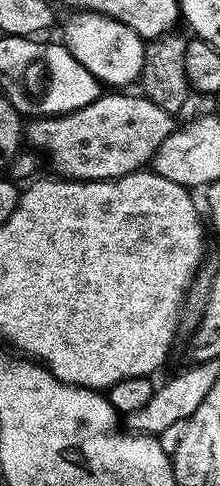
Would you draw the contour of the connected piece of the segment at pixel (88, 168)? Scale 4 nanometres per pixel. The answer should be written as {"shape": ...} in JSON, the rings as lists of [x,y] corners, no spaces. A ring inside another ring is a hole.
{"shape":[[[104,92],[81,110],[56,117],[33,117],[26,126],[27,145],[29,142],[33,151],[41,150],[52,165],[51,173],[64,180],[110,182],[113,178],[145,169],[151,163],[154,152],[158,152],[158,144],[162,144],[162,140],[172,134],[174,118],[139,93],[128,93],[132,92]]]}

